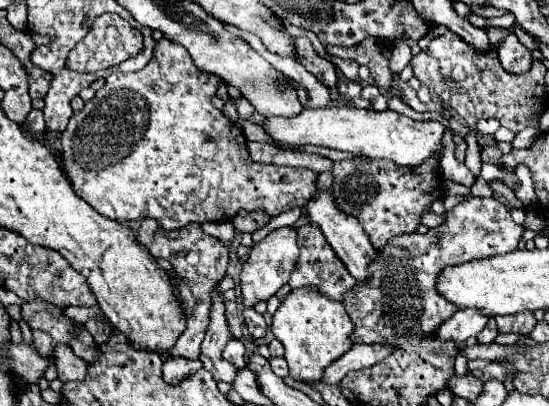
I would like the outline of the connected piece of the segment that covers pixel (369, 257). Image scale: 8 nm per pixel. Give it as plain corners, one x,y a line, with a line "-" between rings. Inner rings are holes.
330,189
314,193
314,199
310,199
306,209
308,209
308,217
322,229
326,241
334,249
336,257
346,265
350,275
354,275
354,279
358,279
358,281
368,281
370,279
368,267
376,259
376,249
372,247
372,243
370,243
368,235
364,233
362,225
354,217
342,215
342,211
338,211
338,207
334,207
334,201
330,199

